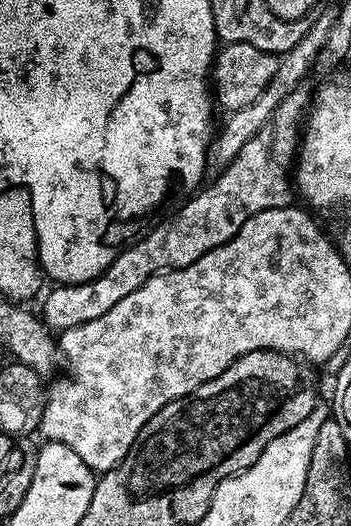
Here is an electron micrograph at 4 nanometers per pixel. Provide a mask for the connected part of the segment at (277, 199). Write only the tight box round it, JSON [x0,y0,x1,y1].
[40,86,311,334]

